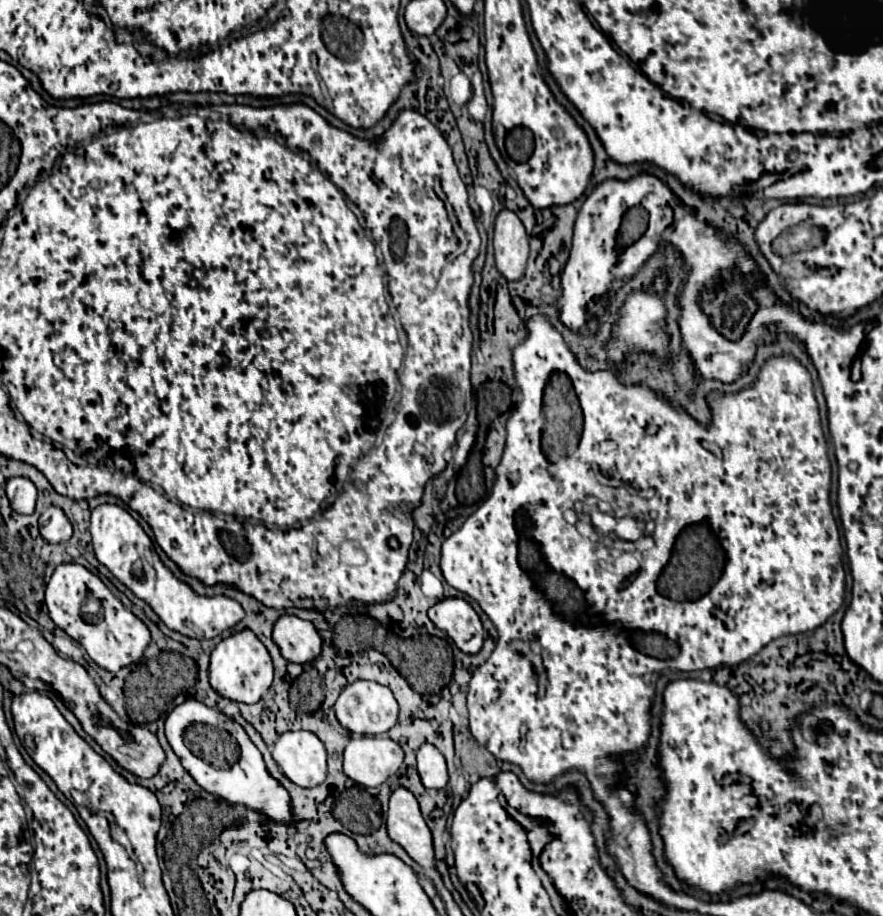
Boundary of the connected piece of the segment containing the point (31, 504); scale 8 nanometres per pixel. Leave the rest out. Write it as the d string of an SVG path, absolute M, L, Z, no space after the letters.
M15 478L7 482L7 498L11 502L11 508L17 514L33 514L35 512L35 500L37 500L37 488L27 478Z

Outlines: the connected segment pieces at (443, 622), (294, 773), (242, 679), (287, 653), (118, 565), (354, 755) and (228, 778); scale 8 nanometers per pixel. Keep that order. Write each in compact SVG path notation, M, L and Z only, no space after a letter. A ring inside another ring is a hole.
M445 598L429 608L431 622L443 630L465 654L477 654L483 646L483 626L477 612L463 598Z
M285 732L271 754L281 772L301 788L315 788L327 778L327 752L313 732Z
M243 630L239 634L233 634L217 644L217 648L211 652L211 664L209 664L209 684L211 688L233 702L243 704L257 704L261 696L271 688L273 682L273 662L267 652L267 648L259 642L259 638Z
M281 616L273 628L273 642L279 646L283 658L305 664L319 656L321 638L311 622L297 616Z
M111 504L95 508L91 512L89 530L91 530L97 560L105 568L109 568L111 574L119 582L123 582L137 598L147 602L169 630L175 630L195 640L209 640L221 636L225 630L231 630L235 624L243 620L245 612L239 602L227 596L203 598L197 596L187 584L179 582L171 574L171 570L163 566L151 538L125 508L111 506Z
M355 736L345 748L343 772L365 788L385 784L403 764L403 750L391 738Z
M185 700L165 718L165 736L183 768L207 792L225 798L231 804L243 804L261 810L275 822L293 824L287 790L269 776L261 752L249 740L245 730L219 710L207 708L197 700Z

